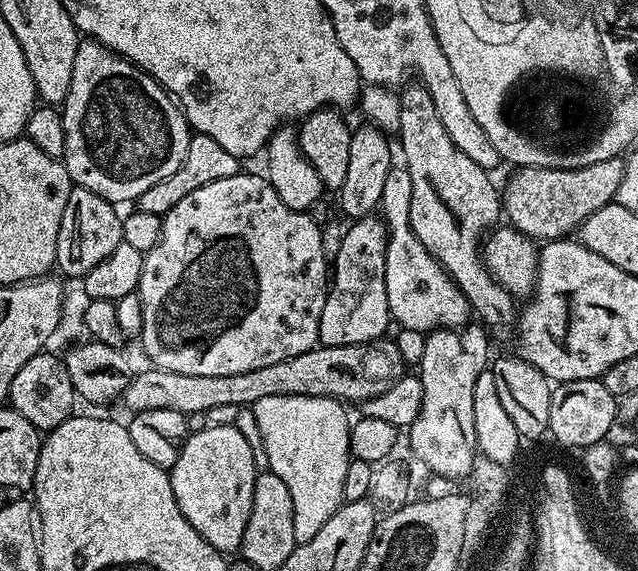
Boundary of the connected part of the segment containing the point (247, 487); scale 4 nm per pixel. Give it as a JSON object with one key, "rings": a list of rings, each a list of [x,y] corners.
{"rings":[[[207,425],[187,434],[178,451],[176,465],[169,468],[169,473],[176,505],[180,505],[180,513],[188,525],[192,525],[212,549],[237,552],[244,541],[244,529],[248,529],[254,482],[259,473],[252,448],[244,441],[240,429],[233,425]]]}

